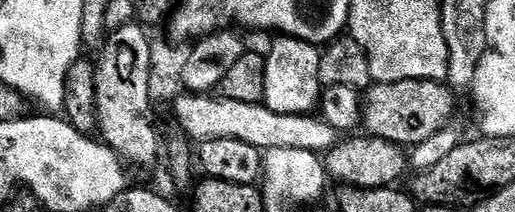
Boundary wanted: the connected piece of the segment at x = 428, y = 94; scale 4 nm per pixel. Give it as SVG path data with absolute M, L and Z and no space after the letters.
M402 80L381 82L368 87L362 98L362 126L371 137L395 142L411 148L430 140L453 121L456 114L456 98L444 82L426 80Z

